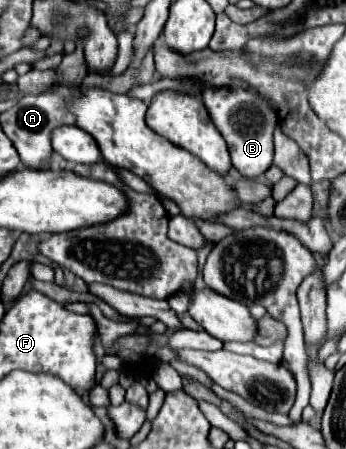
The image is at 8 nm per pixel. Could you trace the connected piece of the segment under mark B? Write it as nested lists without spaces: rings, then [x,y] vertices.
[[[241,86],[227,88],[205,88],[201,94],[205,108],[225,138],[231,154],[233,166],[245,178],[259,178],[273,164],[273,130],[277,126],[277,114],[271,110],[267,100],[253,90],[245,90]]]

